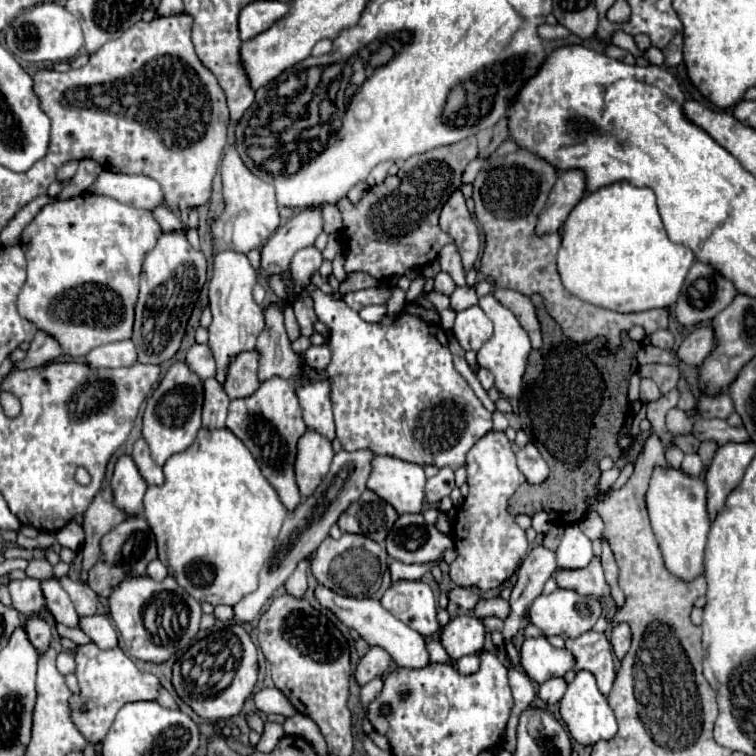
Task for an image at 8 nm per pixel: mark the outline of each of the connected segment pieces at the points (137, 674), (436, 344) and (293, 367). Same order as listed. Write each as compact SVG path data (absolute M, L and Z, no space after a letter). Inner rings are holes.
M95 643L77 645L75 649L75 677L79 681L79 693L69 697L71 721L89 743L105 739L115 715L125 703L131 701L157 701L161 681L153 673L139 671L137 665L117 647L103 651Z
M305 247L295 253L289 269L295 283L311 295L317 319L327 325L329 337L325 345L331 349L333 357L323 371L303 367L297 377L305 377L311 381L321 379L331 381L331 403L337 425L337 439L341 441L343 449L345 451L369 449L375 455L391 455L409 463L417 463L421 467L423 465L435 465L439 469L461 467L465 463L467 451L487 431L491 431L493 421L491 413L475 397L469 383L455 371L443 327L437 323L427 323L419 315L411 313L397 315L395 323L391 325L365 323L357 311L347 307L345 301L333 299L313 283L313 275L319 271L321 263L323 263L321 251L315 247Z
M277 307L265 309L267 327L257 339L257 353L259 353L259 381L267 381L271 377L291 379L301 369L301 357L291 349L289 337L283 325L283 313Z

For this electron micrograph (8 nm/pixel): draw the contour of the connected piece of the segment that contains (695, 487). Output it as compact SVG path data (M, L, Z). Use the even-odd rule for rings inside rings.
M673 467L653 469L651 483L647 489L647 511L649 511L651 527L661 545L667 569L673 575L687 581L703 573L703 549L711 527L705 495L707 495L705 483L699 477L691 477L681 469L673 469Z

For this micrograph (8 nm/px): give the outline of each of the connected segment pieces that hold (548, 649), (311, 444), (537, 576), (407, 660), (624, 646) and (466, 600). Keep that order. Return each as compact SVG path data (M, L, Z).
M543 635L539 639L525 639L523 647L521 647L521 665L525 669L525 673L529 675L531 681L535 683L545 683L551 677L563 677L567 671L575 669L575 657L569 649L555 649Z
M307 431L299 439L297 447L299 451L297 451L297 461L295 461L295 475L297 475L301 497L307 499L315 493L315 489L325 479L335 453L331 449L331 441L327 441L325 437L313 431Z
M535 545L523 557L523 563L517 571L517 585L511 589L509 597L511 615L505 619L505 629L503 629L505 643L509 643L515 637L527 607L541 595L545 581L553 575L555 569L557 569L555 551L543 545Z
M319 585L315 589L315 597L317 601L331 609L337 619L341 619L341 623L345 623L347 627L353 627L359 631L359 635L369 643L369 645L377 645L381 649L385 649L391 659L399 665L399 667L409 667L409 669L421 669L429 663L429 653L427 653L427 641L421 633L417 633L415 629L407 627L403 621L399 621L397 617L393 617L379 601L375 599L355 599L355 597L343 597L333 593L331 589Z
M619 623L619 625L613 627L611 645L613 645L617 659L623 659L625 653L629 651L629 645L631 645L631 629L629 629L627 623Z
M457 587L457 589L453 589L451 593L449 593L449 601L453 601L453 603L457 603L461 609L465 609L465 611L473 611L475 609L475 605L479 603L479 595L477 593L473 593L471 589L463 589L463 587Z

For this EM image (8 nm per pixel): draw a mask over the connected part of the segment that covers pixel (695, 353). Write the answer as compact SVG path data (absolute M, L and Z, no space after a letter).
M699 327L689 337L683 339L681 347L677 349L677 357L687 365L701 365L701 361L711 353L713 347L715 347L713 329L711 327Z

